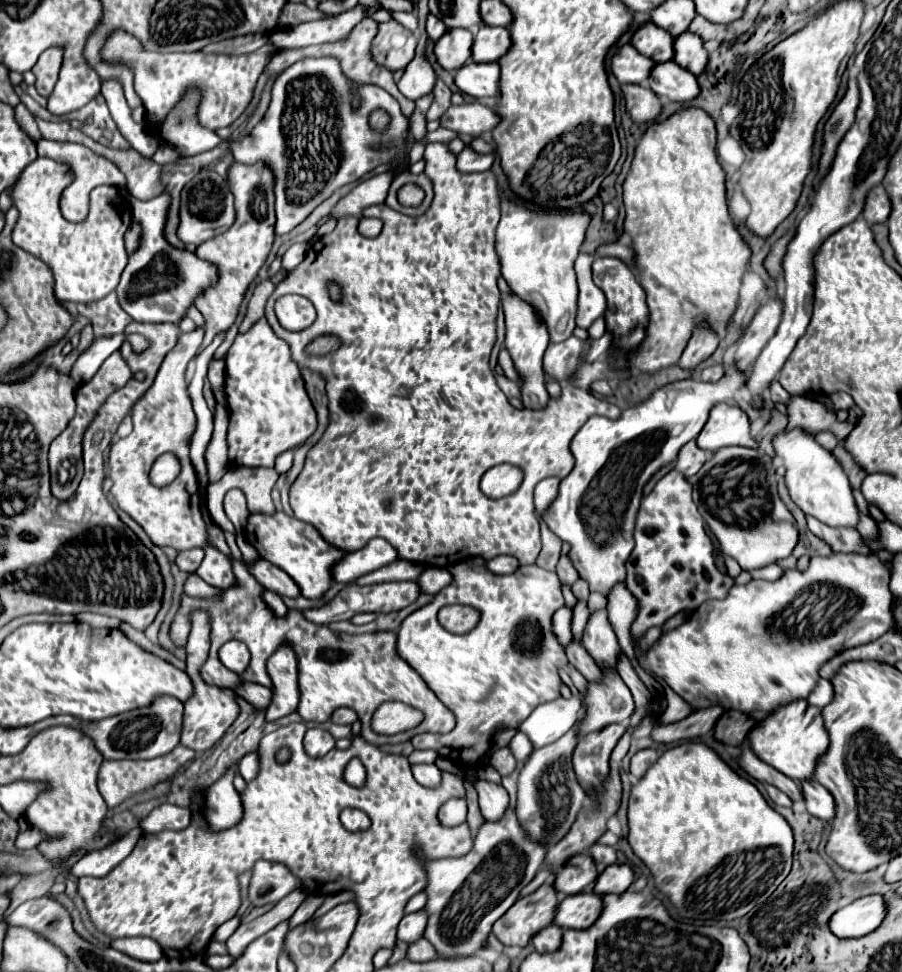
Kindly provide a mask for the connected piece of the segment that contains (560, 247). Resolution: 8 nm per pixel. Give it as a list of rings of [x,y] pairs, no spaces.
[[[501,190],[501,222],[495,234],[495,250],[501,262],[501,274],[509,288],[529,302],[549,328],[551,342],[563,342],[573,334],[577,310],[577,274],[573,262],[585,238],[591,216],[581,210],[533,210],[509,200]]]

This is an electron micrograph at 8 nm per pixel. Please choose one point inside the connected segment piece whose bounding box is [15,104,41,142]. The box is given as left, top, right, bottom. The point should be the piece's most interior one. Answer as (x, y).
(25, 119)

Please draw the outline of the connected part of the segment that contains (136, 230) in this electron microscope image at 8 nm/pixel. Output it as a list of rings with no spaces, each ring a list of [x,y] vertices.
[[[133,222],[133,224],[127,228],[127,232],[125,232],[125,250],[127,250],[129,256],[131,256],[133,252],[137,252],[139,240],[141,240],[141,226],[139,226],[137,222]]]

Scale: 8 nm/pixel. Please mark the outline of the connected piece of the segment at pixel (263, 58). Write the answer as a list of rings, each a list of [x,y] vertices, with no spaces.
[[[123,28],[109,34],[109,38],[103,44],[101,50],[103,58],[111,64],[125,64],[133,70],[135,78],[135,92],[141,98],[145,110],[147,110],[147,122],[151,132],[157,134],[159,124],[165,122],[165,118],[177,108],[181,98],[187,94],[185,90],[197,88],[201,92],[199,106],[197,106],[197,120],[203,128],[219,130],[229,124],[233,124],[249,106],[253,98],[255,84],[273,58],[277,54],[277,48],[273,44],[265,44],[255,52],[231,56],[231,54],[205,54],[205,52],[187,52],[187,54],[163,54],[163,52],[151,52],[141,46],[141,42],[125,32]]]

